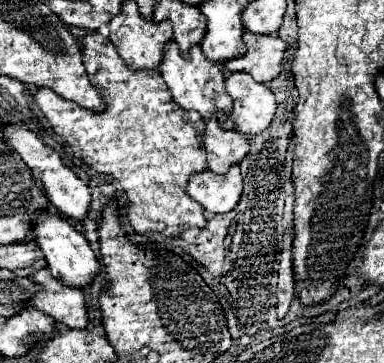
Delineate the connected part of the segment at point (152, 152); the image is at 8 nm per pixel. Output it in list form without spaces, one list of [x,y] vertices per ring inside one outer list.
[[[91,32],[83,38],[83,64],[93,86],[105,94],[107,110],[105,112],[91,112],[81,108],[75,102],[63,100],[55,96],[49,88],[39,88],[35,92],[35,102],[39,104],[45,118],[51,122],[51,128],[73,148],[73,154],[87,162],[101,174],[109,174],[123,184],[123,190],[129,196],[129,220],[137,234],[161,234],[165,238],[179,236],[187,228],[205,228],[205,208],[187,196],[187,180],[195,172],[207,170],[207,154],[203,152],[203,128],[205,120],[195,110],[183,110],[171,100],[171,92],[157,70],[131,70],[123,60],[117,56],[115,46],[109,38],[101,36],[99,32]]]

